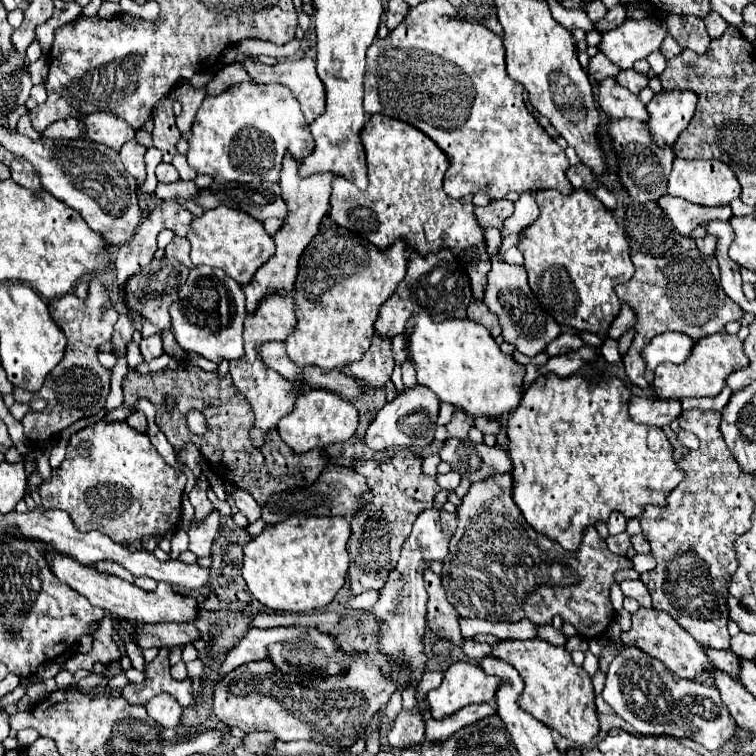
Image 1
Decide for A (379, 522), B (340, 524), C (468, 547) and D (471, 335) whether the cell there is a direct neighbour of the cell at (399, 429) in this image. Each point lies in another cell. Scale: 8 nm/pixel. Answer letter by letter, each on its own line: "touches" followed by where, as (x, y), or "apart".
A: touches (407, 450)
B: apart
C: apart
D: touches (430, 390)

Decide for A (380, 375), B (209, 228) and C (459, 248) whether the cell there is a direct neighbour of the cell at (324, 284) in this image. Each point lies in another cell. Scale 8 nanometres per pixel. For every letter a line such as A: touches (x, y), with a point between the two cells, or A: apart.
A: touches (363, 353)
B: apart
C: touches (368, 240)

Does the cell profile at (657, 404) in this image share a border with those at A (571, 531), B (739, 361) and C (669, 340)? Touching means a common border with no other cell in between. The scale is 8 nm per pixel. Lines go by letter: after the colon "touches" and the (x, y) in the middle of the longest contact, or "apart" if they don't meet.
A: touches (638, 422)
B: touches (666, 398)
C: apart

